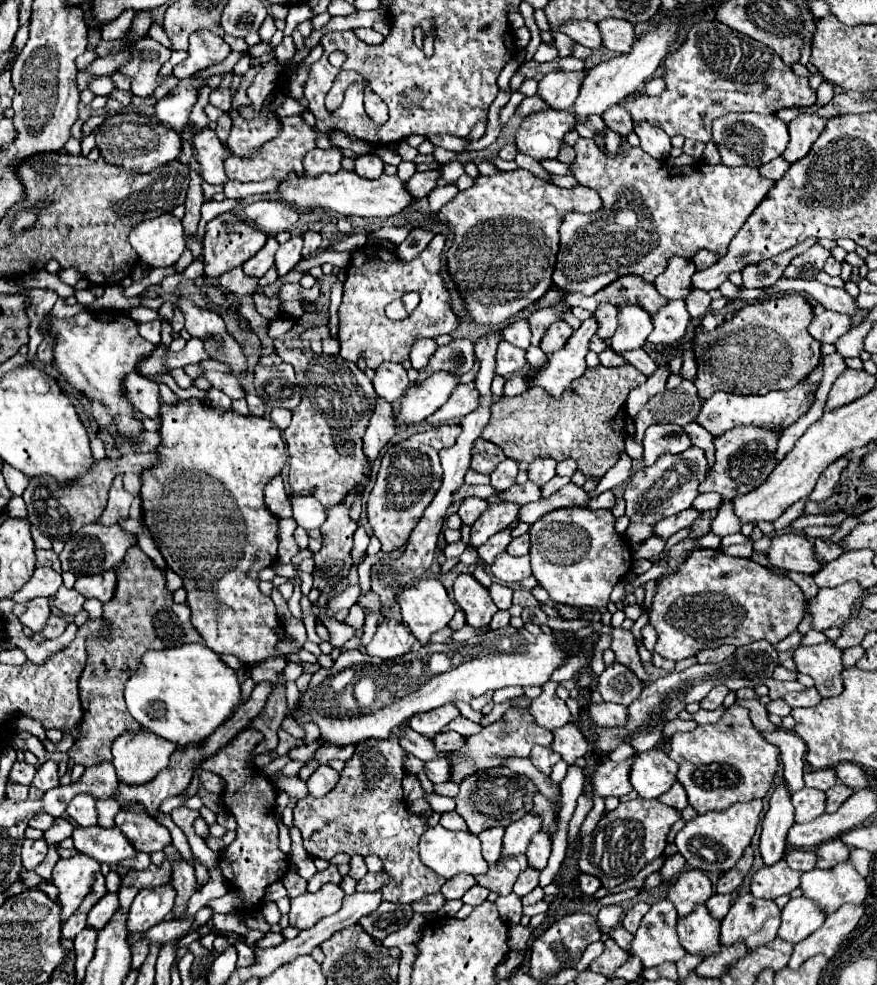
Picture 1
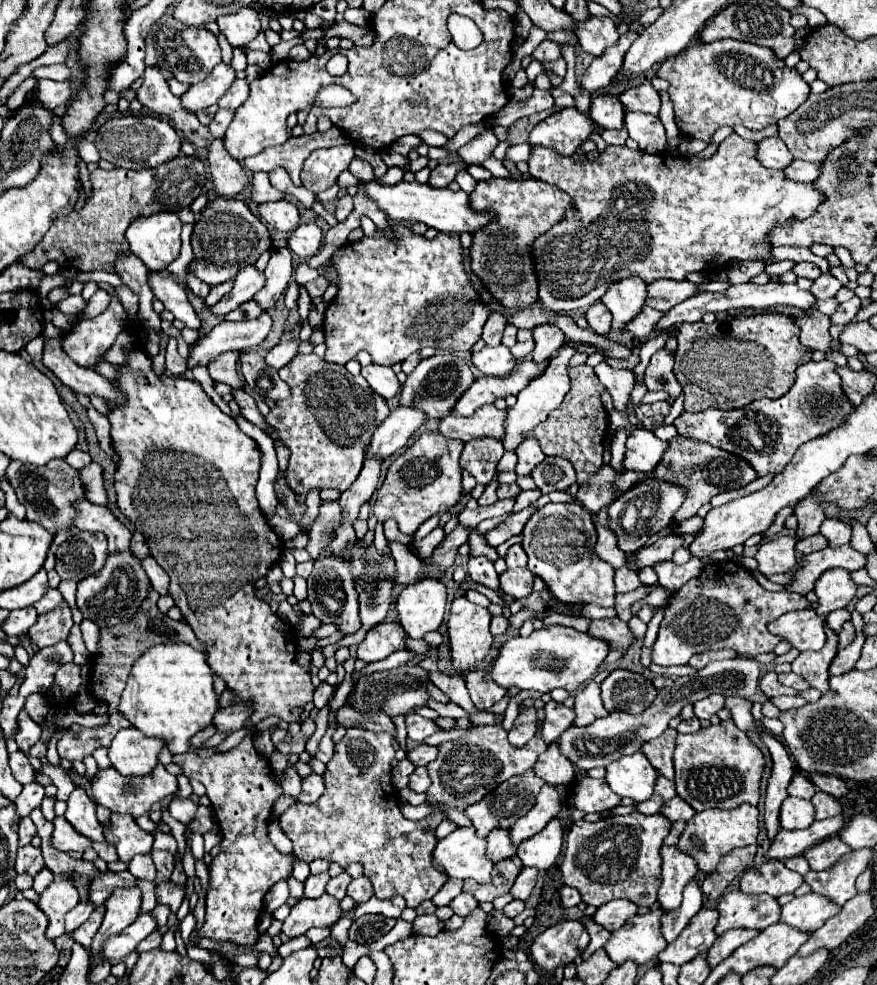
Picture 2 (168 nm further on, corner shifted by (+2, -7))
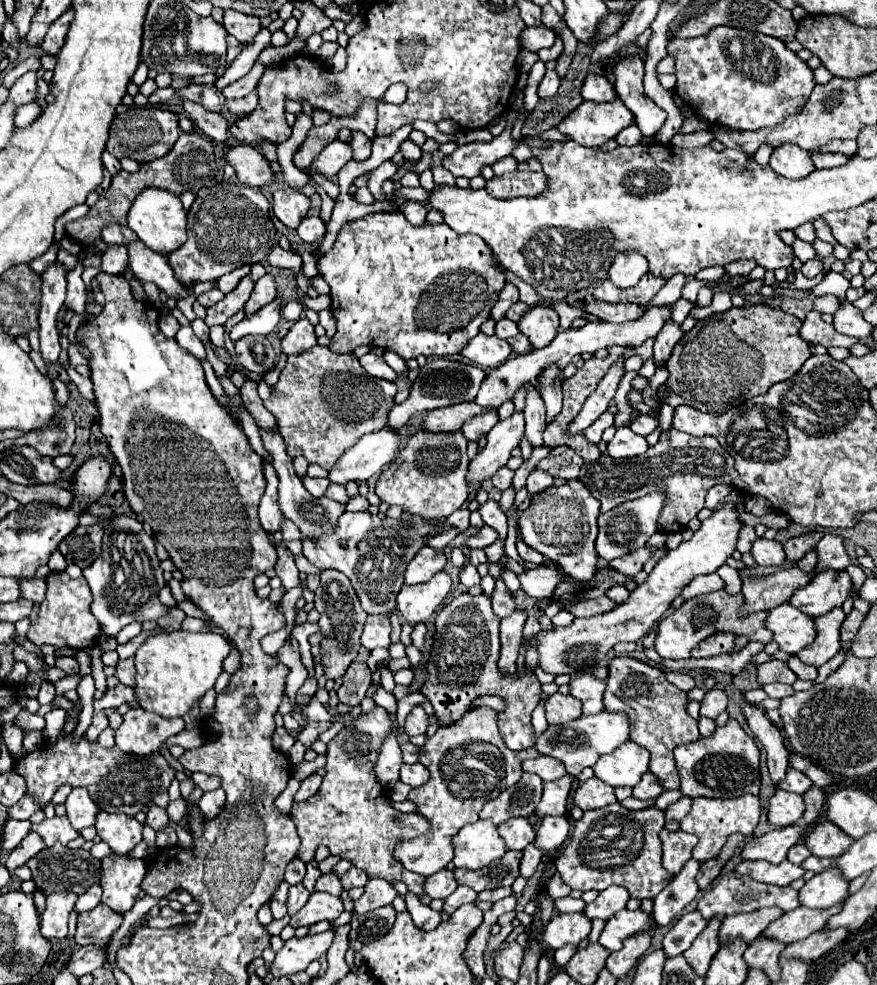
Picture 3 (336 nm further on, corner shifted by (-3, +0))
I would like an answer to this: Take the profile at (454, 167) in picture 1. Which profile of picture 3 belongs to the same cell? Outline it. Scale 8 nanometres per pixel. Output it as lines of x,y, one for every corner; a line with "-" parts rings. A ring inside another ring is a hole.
442,165
431,169
434,182
439,185
455,185
456,178

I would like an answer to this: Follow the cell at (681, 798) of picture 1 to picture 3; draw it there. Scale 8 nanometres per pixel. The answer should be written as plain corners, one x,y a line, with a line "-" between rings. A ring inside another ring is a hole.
648,771
642,775
642,781
634,787
632,795
638,799
658,799
662,793
664,793
662,783
658,783
658,777

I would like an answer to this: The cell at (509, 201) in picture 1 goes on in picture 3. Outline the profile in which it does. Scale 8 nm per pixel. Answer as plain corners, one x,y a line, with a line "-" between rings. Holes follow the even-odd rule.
512,171
502,177
492,177
486,183
486,191
496,199
542,195
542,191
546,191
546,175
544,173

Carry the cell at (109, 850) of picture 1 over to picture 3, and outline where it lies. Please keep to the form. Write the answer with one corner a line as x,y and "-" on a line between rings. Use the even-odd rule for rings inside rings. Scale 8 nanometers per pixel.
52,817
52,819
44,819
40,825
32,825
32,831
36,831
44,843
48,847
52,847
54,843
62,843
68,845
72,839
76,839
80,833
74,831
74,827
70,827
70,821
64,817

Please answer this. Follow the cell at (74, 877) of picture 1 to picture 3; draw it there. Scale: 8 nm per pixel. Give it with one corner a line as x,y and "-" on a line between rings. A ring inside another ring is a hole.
68,891
50,893
46,897
46,909
42,913
42,935
46,939
62,939
68,935
68,917
78,897

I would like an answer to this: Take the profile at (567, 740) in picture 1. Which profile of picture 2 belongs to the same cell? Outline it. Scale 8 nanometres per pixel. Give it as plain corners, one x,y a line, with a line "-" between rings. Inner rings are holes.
549,744
547,752
543,752
537,760
537,764
533,766
533,772
545,780
545,784
551,786
561,786
561,784
569,784
573,782
575,776
575,768
567,758
561,758
561,752
557,750
557,744

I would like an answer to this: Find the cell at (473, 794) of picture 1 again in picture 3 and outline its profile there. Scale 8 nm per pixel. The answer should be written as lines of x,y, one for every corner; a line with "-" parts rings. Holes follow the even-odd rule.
524,773
520,781
506,791
502,791
494,801
488,801
480,811
482,819
492,819
492,823
500,825
510,817
528,817
542,795
542,779
534,773

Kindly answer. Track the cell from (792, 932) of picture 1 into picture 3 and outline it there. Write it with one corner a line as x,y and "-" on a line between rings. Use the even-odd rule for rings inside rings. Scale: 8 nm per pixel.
836,869
814,875
798,891
800,905
810,907
810,909
828,909
828,907
840,905
848,899
848,895
850,895
848,883

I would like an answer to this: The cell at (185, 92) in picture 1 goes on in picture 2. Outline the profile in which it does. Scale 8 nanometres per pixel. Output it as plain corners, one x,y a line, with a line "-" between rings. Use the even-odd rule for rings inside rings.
221,62
213,70
213,74
209,74
209,78
205,78
205,82
193,84
189,88
189,92
185,92
181,96
181,102
189,112
193,112
193,114
201,112
203,108
217,104
217,100
229,90
233,80
235,80
235,70
229,64

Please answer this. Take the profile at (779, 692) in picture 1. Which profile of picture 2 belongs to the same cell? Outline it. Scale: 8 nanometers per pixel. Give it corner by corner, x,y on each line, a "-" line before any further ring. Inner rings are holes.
765,672
765,674
761,676
761,680
759,680
759,688
763,690
763,694
765,694
767,698
783,696
783,694
787,694
787,696
797,694
797,690
779,684
779,680
777,680
777,672

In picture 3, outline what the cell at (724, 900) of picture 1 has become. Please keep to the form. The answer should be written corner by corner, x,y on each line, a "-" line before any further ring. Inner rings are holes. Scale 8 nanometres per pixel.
692,911
692,913
684,913
678,923
674,923
670,927
670,931
664,935
664,953
668,957
674,955
682,955
692,941
702,933
702,929
708,925
706,919
702,919
700,911

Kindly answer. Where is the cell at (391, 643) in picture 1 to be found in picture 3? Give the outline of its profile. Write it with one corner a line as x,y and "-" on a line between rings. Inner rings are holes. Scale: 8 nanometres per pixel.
368,615
362,631
362,645
366,649
376,649
376,647
388,647
392,633
390,619
386,615

